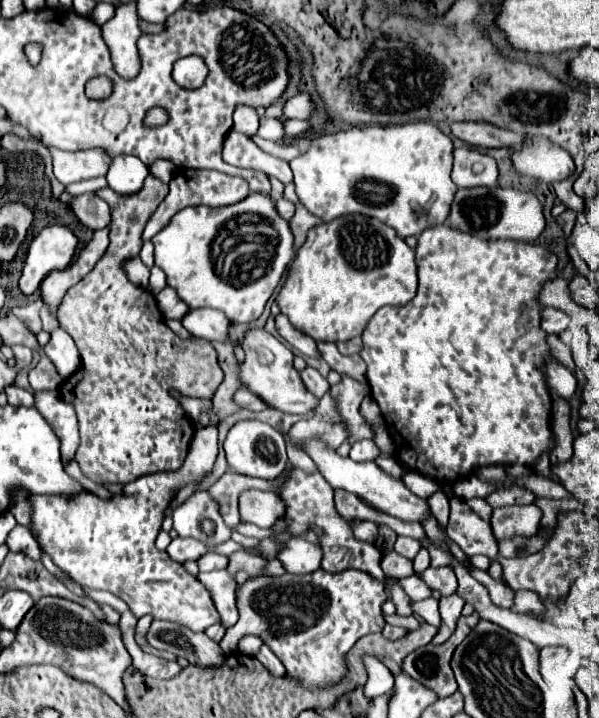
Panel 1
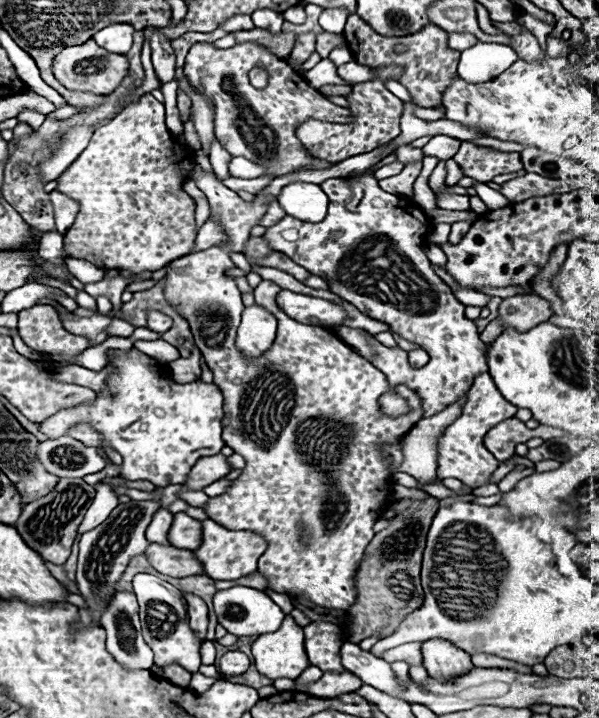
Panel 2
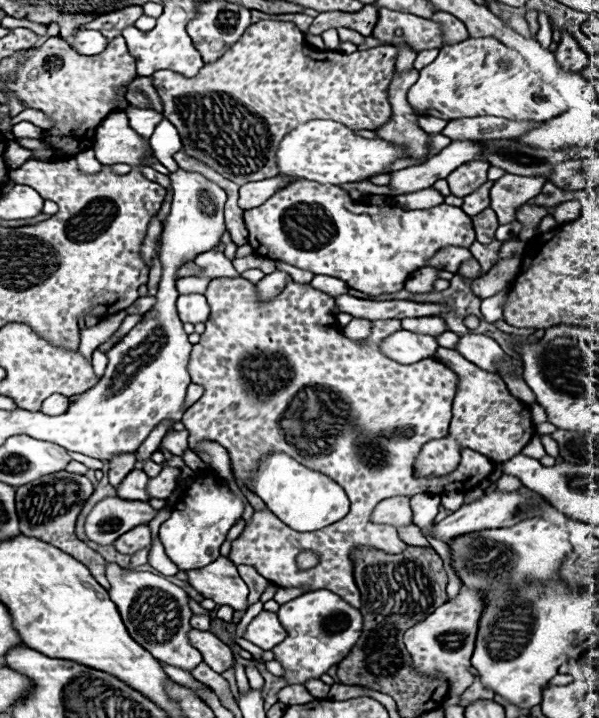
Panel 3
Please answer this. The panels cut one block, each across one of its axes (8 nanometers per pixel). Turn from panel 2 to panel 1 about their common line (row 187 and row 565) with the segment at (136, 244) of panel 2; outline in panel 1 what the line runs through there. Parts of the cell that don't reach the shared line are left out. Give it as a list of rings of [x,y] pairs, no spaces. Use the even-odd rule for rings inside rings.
[[[202,428],[192,438],[188,456],[176,472],[146,474],[134,482],[128,482],[128,484],[124,484],[122,494],[116,494],[110,502],[98,498],[96,494],[94,496],[80,494],[70,500],[66,500],[62,496],[31,494],[28,497],[30,508],[32,508],[30,532],[36,536],[36,542],[52,558],[54,564],[58,564],[62,570],[66,570],[76,582],[80,582],[82,586],[92,588],[92,590],[108,590],[108,592],[116,594],[118,598],[122,598],[128,604],[130,612],[136,618],[150,614],[154,620],[168,620],[168,622],[186,626],[192,632],[204,632],[208,626],[220,622],[220,616],[214,608],[210,592],[206,592],[206,586],[202,586],[202,582],[198,578],[188,574],[182,564],[174,562],[166,552],[156,550],[154,540],[162,526],[164,508],[170,504],[170,500],[176,496],[176,492],[180,492],[184,486],[198,484],[206,476],[206,472],[212,470],[216,456],[218,456],[218,430]]]

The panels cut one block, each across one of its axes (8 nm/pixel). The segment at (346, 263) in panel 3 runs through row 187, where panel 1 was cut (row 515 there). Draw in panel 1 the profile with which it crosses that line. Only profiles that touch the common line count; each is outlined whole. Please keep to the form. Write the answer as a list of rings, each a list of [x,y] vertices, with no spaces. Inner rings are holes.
[[[290,468],[290,476],[286,480],[286,486],[280,490],[280,496],[286,504],[286,518],[290,520],[288,532],[292,534],[302,534],[304,530],[308,530],[308,524],[314,522],[324,530],[324,536],[320,538],[320,546],[324,552],[322,558],[322,570],[328,572],[342,572],[346,568],[354,568],[354,570],[362,570],[368,572],[372,576],[376,576],[378,580],[384,580],[384,572],[380,568],[380,550],[372,544],[364,544],[358,542],[348,526],[348,522],[344,522],[344,518],[336,512],[334,508],[334,494],[332,494],[332,486],[322,478],[322,474],[306,474],[302,470]]]

